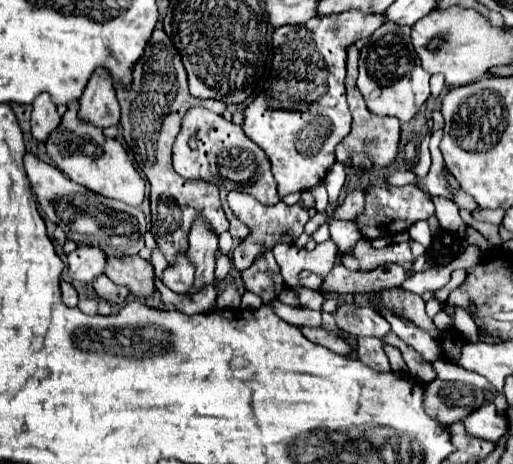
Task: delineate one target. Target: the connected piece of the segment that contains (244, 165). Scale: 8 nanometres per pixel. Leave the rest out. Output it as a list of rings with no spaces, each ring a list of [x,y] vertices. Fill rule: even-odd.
[[[193,106],[187,110],[185,118],[183,118],[183,126],[181,132],[175,140],[173,146],[173,166],[175,172],[181,178],[187,180],[205,180],[205,182],[215,182],[221,190],[221,202],[223,202],[223,210],[225,216],[231,224],[229,232],[233,238],[245,238],[249,234],[249,228],[237,220],[237,216],[233,214],[233,210],[227,204],[227,194],[229,190],[245,190],[247,194],[251,194],[253,198],[257,198],[257,202],[265,204],[265,206],[275,206],[279,202],[279,194],[277,194],[277,182],[271,174],[271,166],[267,160],[267,154],[245,136],[243,128],[227,122],[229,130],[225,136],[225,128],[223,128],[223,118],[203,110],[199,106]]]

